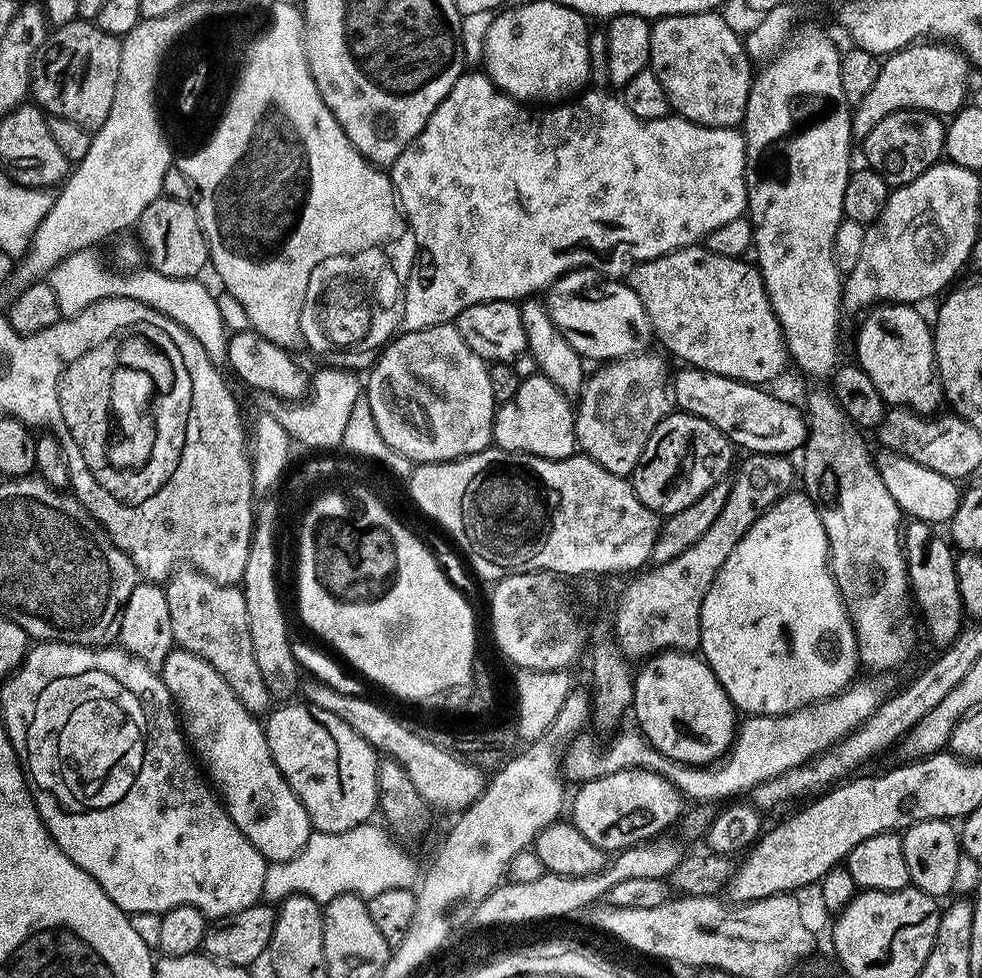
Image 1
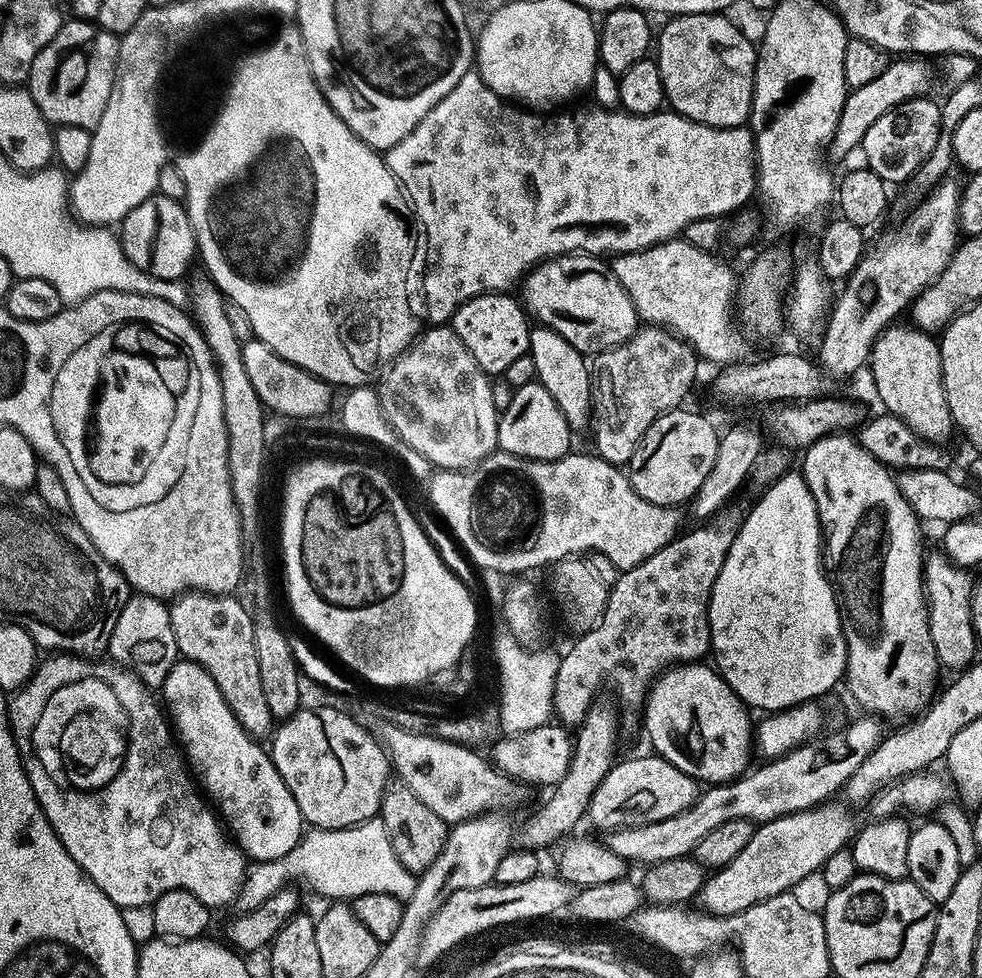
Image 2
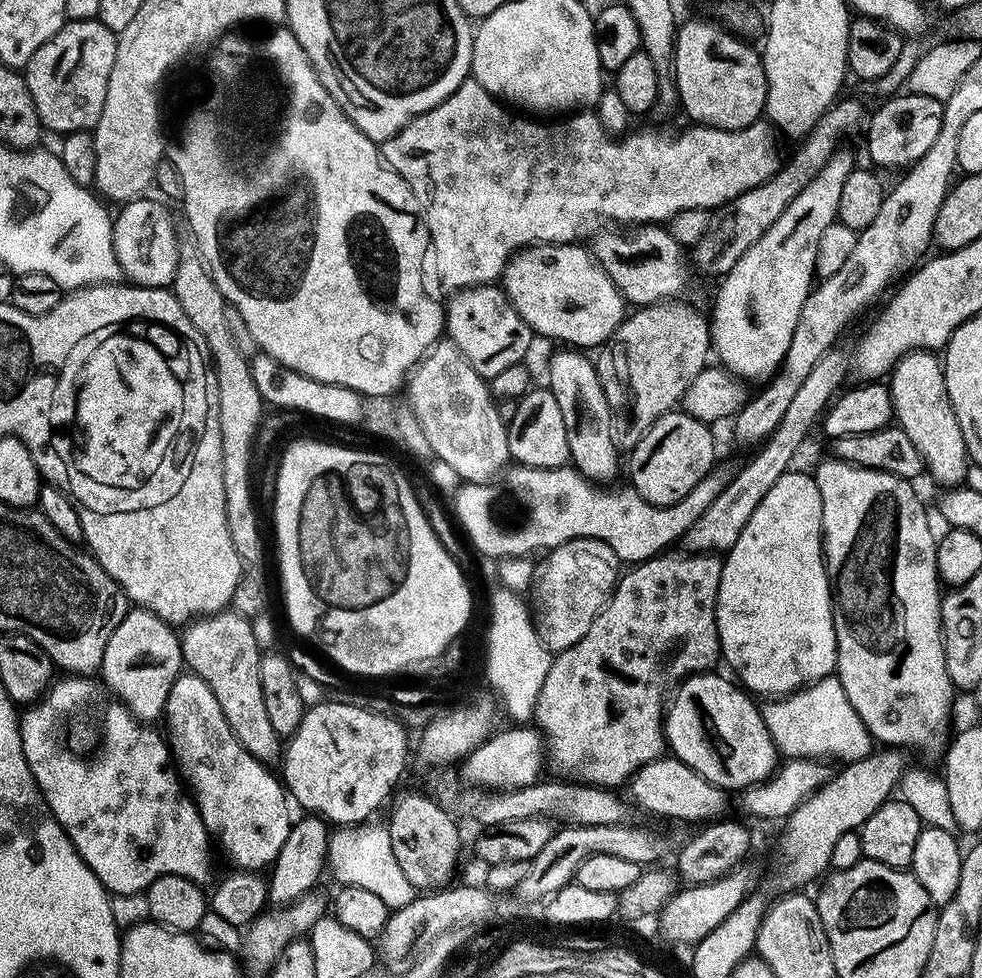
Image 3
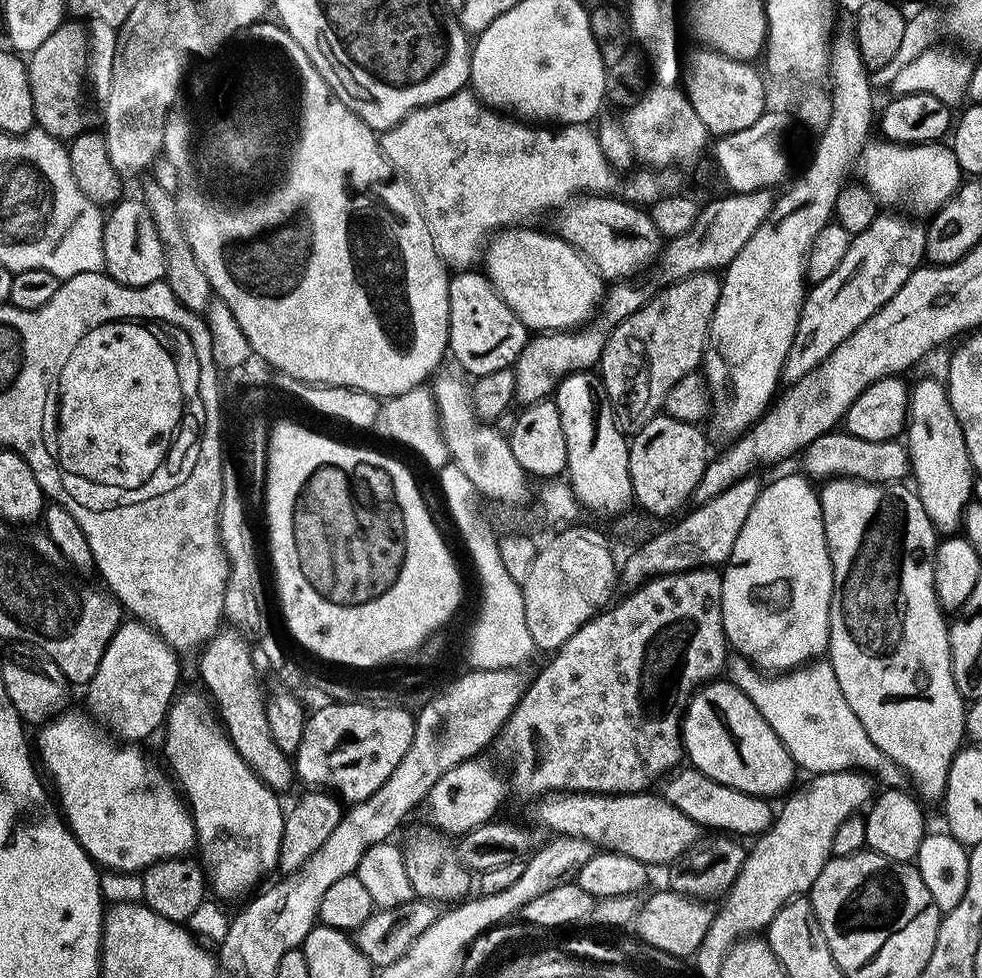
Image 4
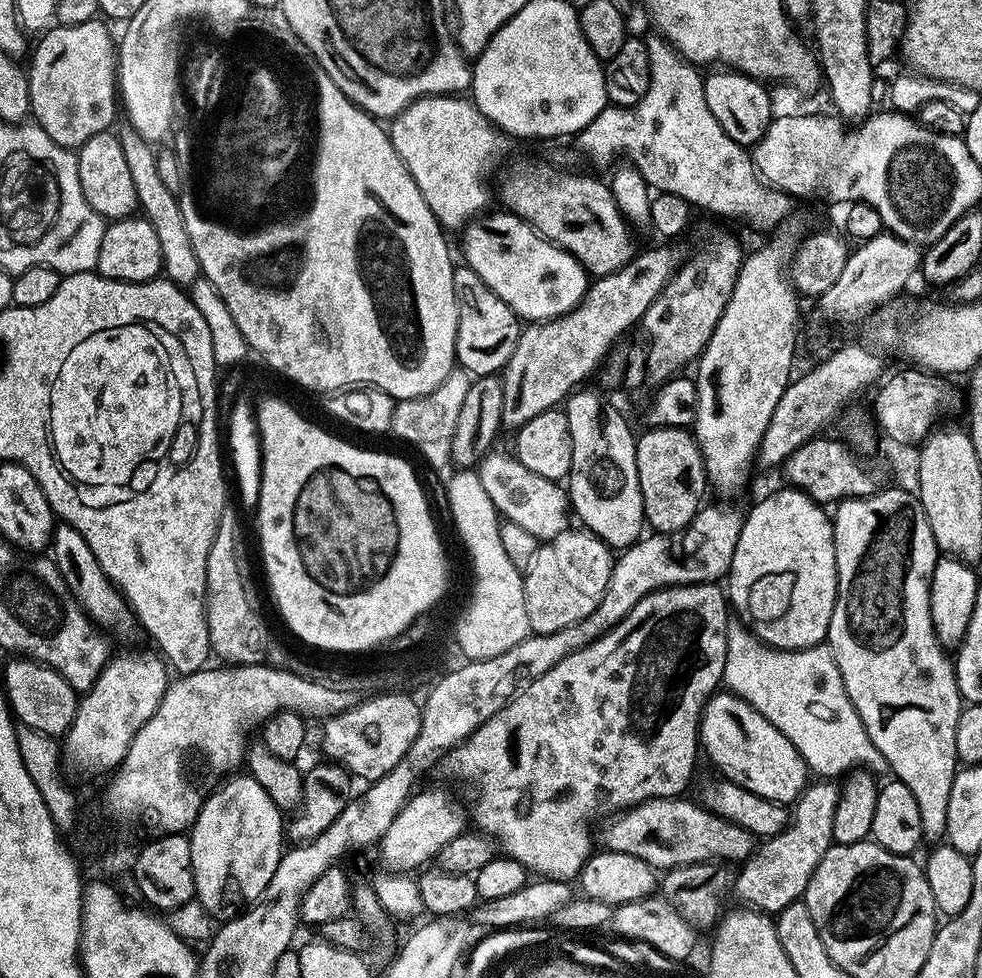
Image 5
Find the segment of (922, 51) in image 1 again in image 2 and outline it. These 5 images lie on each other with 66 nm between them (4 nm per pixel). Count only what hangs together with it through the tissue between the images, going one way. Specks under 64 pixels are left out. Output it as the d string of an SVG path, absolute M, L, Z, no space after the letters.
M896 58L889 63L886 70L882 70L882 74L878 74L878 78L874 78L874 82L866 82L866 86L851 89L848 97L844 100L842 106L842 118L838 118L838 130L834 130L832 135L832 143L830 145L830 156L836 160L844 160L852 151L859 149L864 143L864 135L866 130L870 130L870 126L874 126L874 122L878 122L878 118L882 118L882 114L886 114L894 106L898 106L907 100L914 100L925 95L924 92L928 88L928 64L924 58Z

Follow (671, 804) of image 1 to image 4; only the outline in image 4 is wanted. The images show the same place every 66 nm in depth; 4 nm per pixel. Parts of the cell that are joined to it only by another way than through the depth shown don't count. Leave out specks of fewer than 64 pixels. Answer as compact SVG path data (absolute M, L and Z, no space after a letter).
M684 766L673 771L663 784L664 799L669 800L678 810L682 810L686 818L690 818L704 830L731 834L736 838L745 838L744 836L755 838L761 836L771 826L774 819L774 808L768 805L771 803L765 797L746 794L730 786L722 786L722 782L714 782L714 778L706 778L706 774L702 774L691 766Z

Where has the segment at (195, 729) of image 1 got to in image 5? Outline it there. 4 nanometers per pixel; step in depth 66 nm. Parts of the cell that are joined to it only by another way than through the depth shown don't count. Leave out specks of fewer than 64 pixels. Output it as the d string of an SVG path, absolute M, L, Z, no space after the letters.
M252 776L229 777L218 790L205 797L202 810L188 832L191 869L194 870L196 899L216 920L232 919L263 896L284 853L284 818L266 790Z

